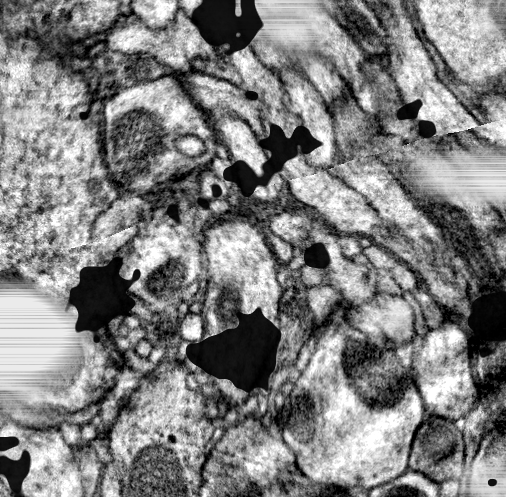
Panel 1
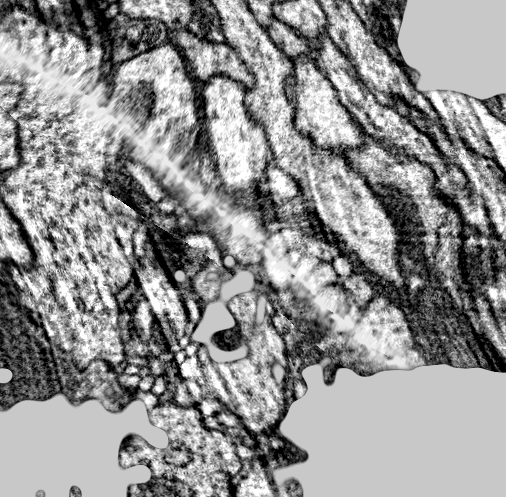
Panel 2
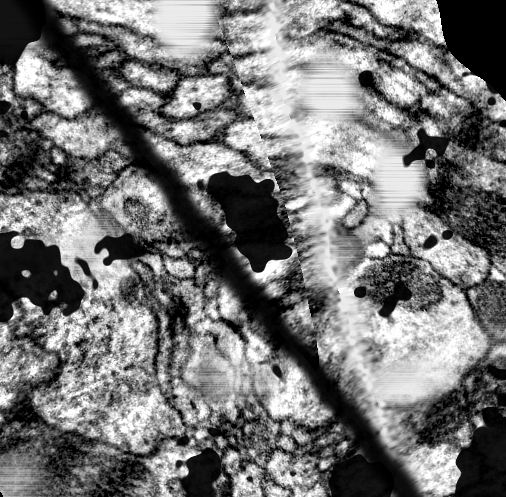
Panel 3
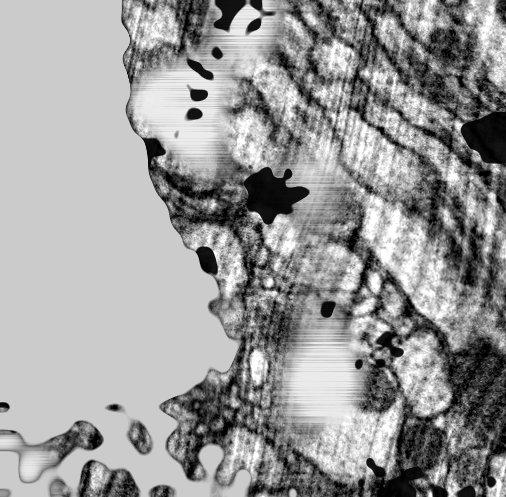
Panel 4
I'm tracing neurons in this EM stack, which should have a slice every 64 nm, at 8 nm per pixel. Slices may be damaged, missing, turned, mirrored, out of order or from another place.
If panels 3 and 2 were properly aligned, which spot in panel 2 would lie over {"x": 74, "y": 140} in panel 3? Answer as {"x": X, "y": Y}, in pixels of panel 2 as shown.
{"x": 132, "y": 1}

